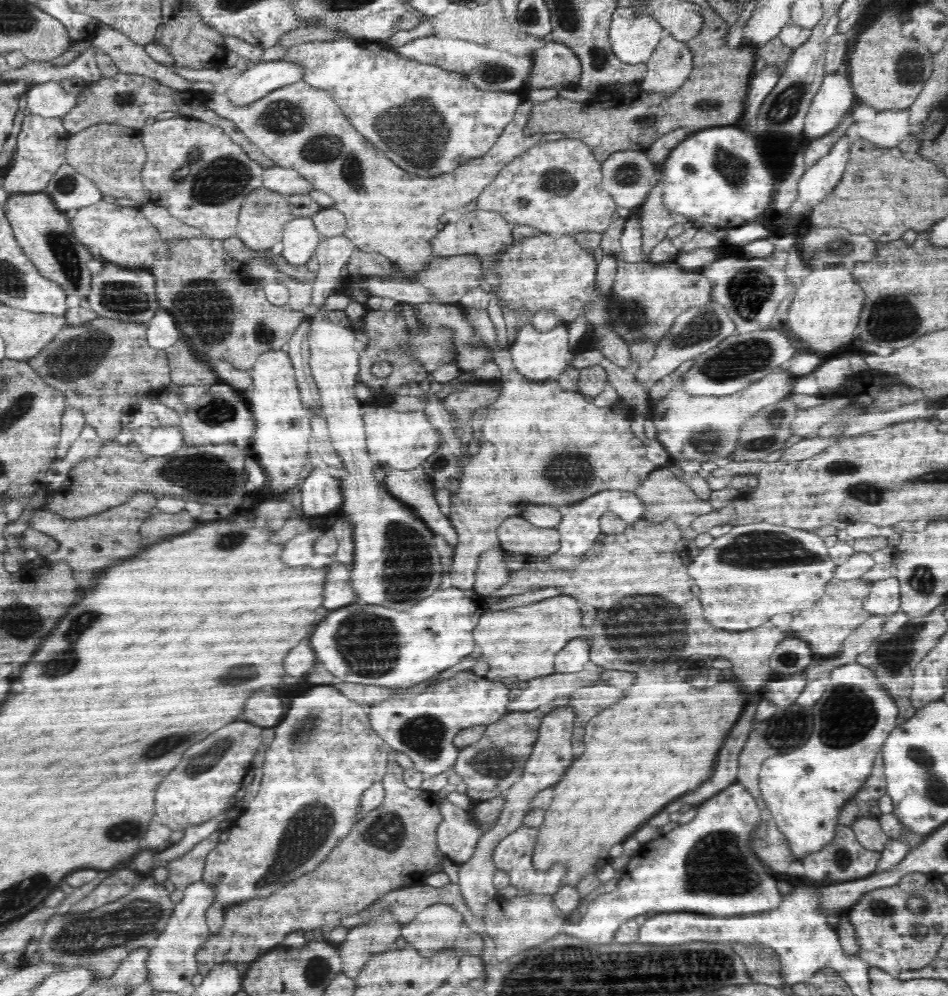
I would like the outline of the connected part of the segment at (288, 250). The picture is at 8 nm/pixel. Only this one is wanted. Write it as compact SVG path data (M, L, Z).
M292 217L283 228L282 256L290 265L306 265L323 239L310 217Z

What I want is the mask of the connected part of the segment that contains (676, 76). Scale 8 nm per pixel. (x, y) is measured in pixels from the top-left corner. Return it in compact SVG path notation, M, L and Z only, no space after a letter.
M666 34L646 65L647 72L640 82L641 89L671 95L689 77L693 54L685 42Z

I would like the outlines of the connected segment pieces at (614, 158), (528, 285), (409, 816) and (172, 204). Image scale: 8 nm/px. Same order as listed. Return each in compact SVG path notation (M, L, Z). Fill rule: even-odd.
M622 150L611 154L601 166L602 187L609 193L616 207L641 208L652 188L661 179L659 166L648 159L645 151Z
M542 233L530 238L522 238L520 242L512 242L499 255L499 262L493 270L499 273L500 284L496 292L499 304L505 304L516 313L522 309L537 313L542 309L550 309L556 313L561 322L570 324L575 318L584 315L594 333L596 348L600 348L605 358L616 366L630 366L631 354L629 344L614 333L609 319L609 294L597 294L595 276L597 263L594 251L584 251L575 241L575 235L557 236L555 233Z
M394 749L389 750L387 772L382 780L386 788L382 806L360 820L316 870L294 879L268 898L246 900L224 910L222 928L218 934L209 934L196 954L202 976L208 976L216 964L224 962L245 971L270 948L278 946L286 934L296 930L320 930L324 926L336 928L342 924L342 918L358 914L388 892L398 890L400 878L414 878L428 870L430 874L443 871L442 860L446 856L437 847L436 838L436 828L443 819L438 800L434 800L436 796L432 791L412 789L404 783L405 769L398 765L396 753ZM390 868L392 874L386 874Z
M188 116L151 120L141 128L141 141L146 149L146 162L141 170L142 185L151 192L151 202L169 210L178 220L202 228L204 236L225 239L237 234L239 211L246 196L263 188L263 170L258 161L250 158L220 127Z

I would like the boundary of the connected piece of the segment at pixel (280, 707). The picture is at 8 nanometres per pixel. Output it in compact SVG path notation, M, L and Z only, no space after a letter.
M256 692L254 696L248 698L246 708L242 712L244 720L262 726L262 728L272 728L278 724L278 718L284 714L284 704L278 696L266 694L266 692Z

